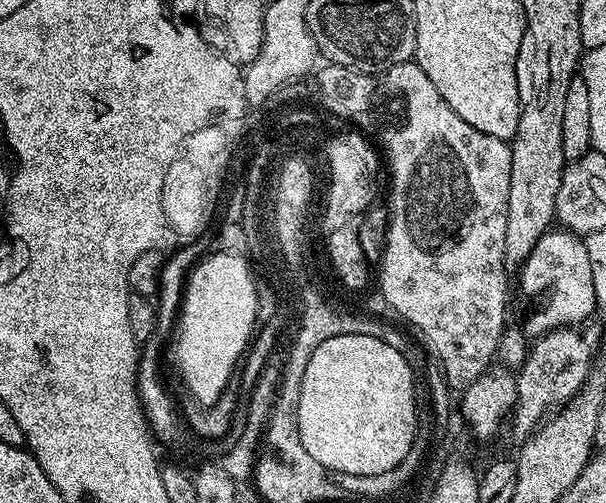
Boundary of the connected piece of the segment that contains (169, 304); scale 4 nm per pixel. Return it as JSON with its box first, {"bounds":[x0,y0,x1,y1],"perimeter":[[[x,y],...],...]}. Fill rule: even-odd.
{"bounds":[137,237,210,447],"perimeter":[[[202,237],[193,243],[187,244],[186,247],[178,247],[176,251],[166,258],[165,268],[161,270],[159,294],[155,299],[155,306],[157,308],[155,333],[151,333],[149,340],[140,348],[137,360],[137,395],[141,398],[141,405],[145,409],[145,417],[149,420],[152,434],[158,440],[161,438],[163,442],[170,443],[173,447],[181,447],[185,443],[184,437],[181,436],[181,427],[183,431],[183,415],[179,410],[179,403],[176,403],[169,396],[168,389],[161,384],[161,354],[165,351],[165,342],[168,339],[170,342],[171,336],[174,334],[189,272],[205,258],[210,250],[207,240],[208,238]]]}

